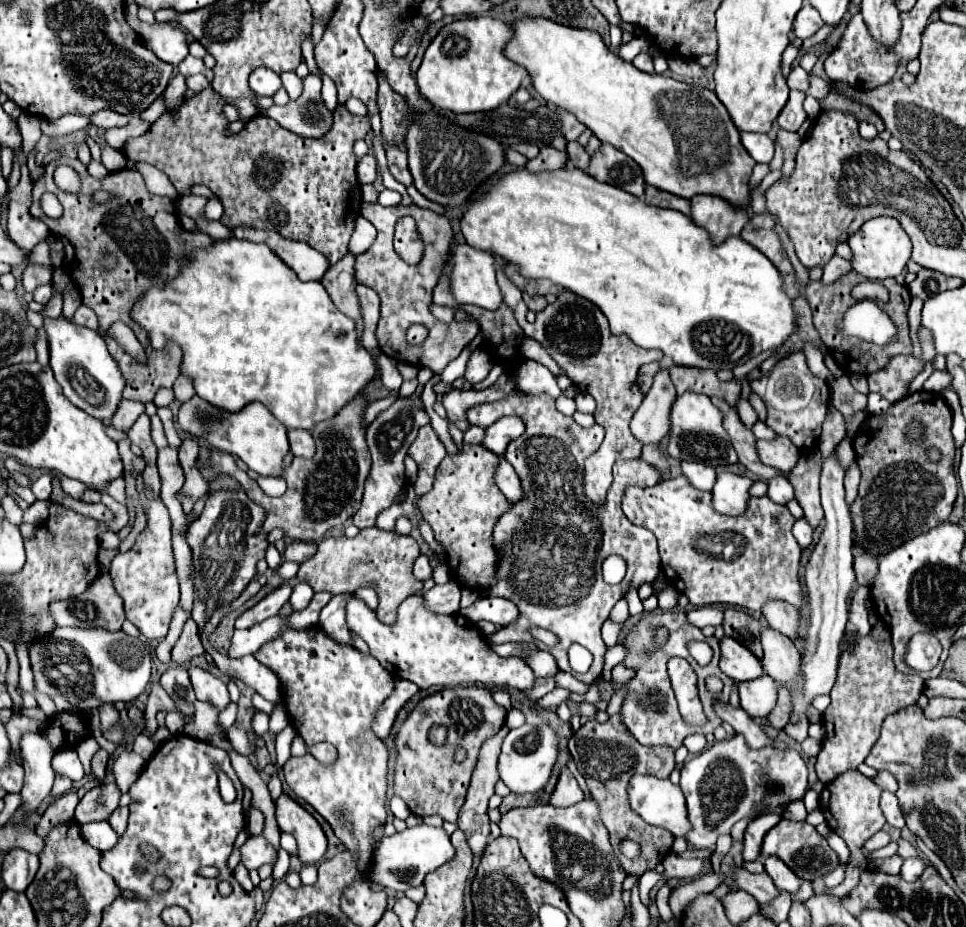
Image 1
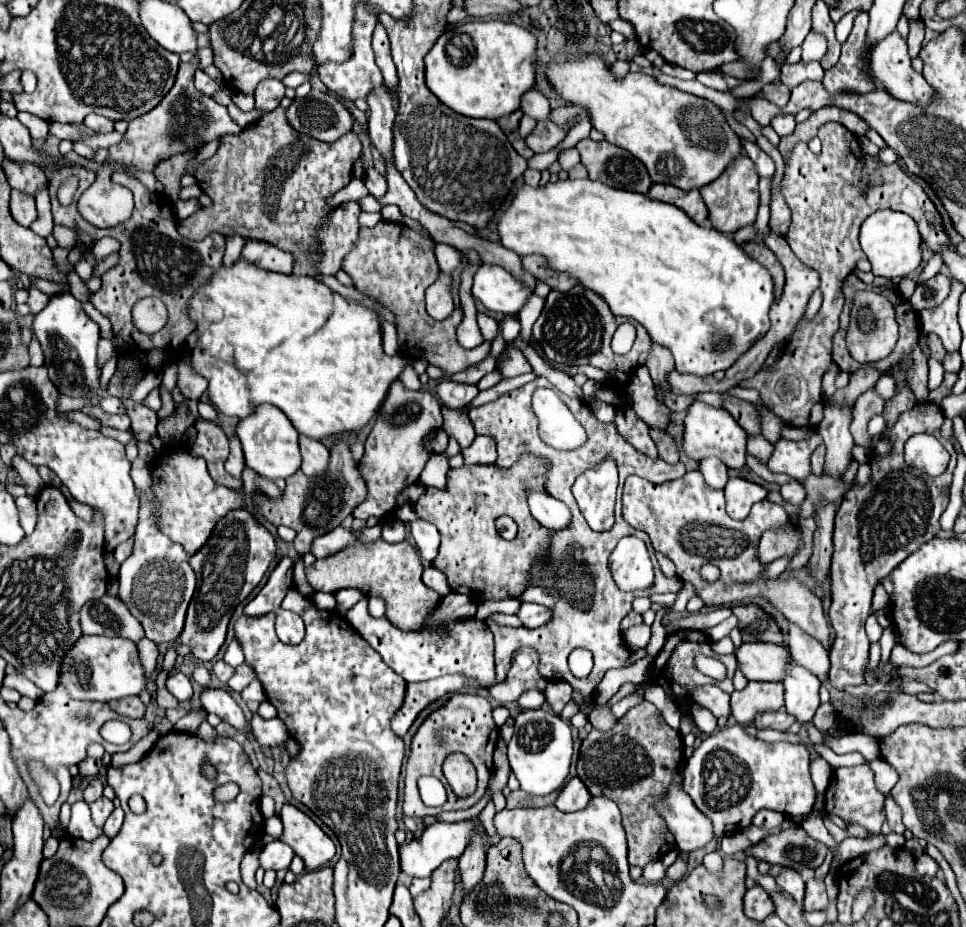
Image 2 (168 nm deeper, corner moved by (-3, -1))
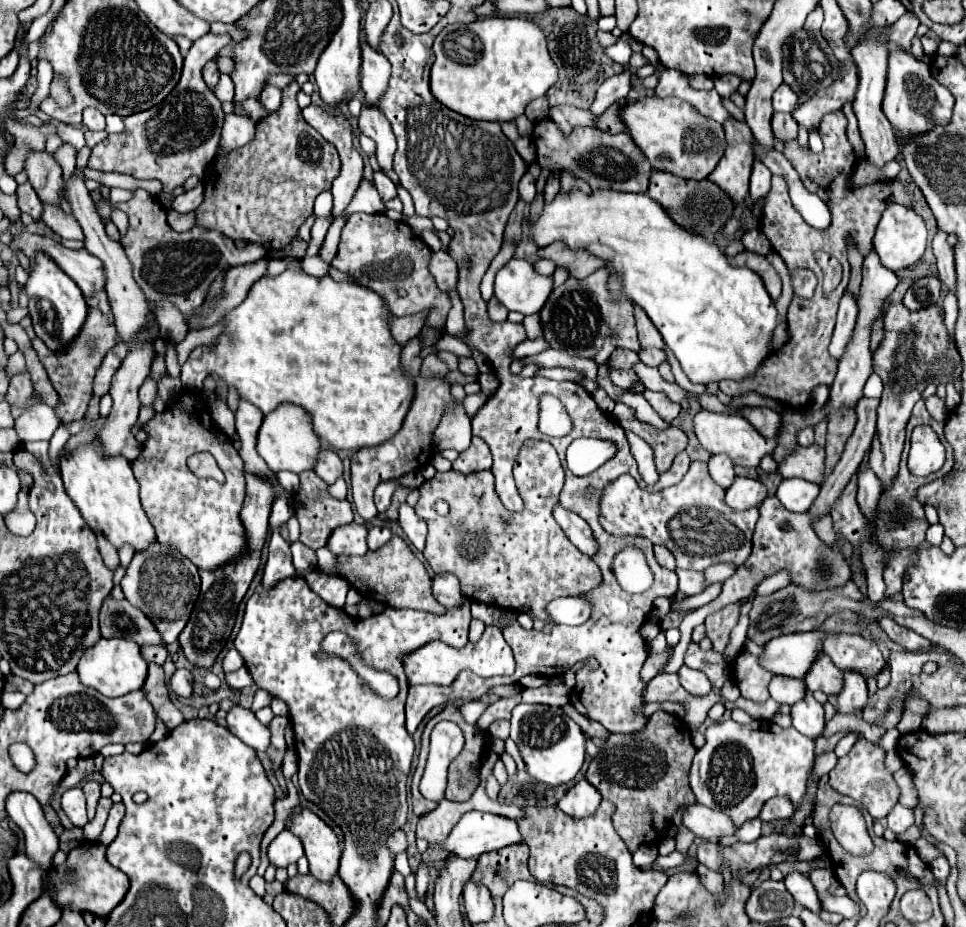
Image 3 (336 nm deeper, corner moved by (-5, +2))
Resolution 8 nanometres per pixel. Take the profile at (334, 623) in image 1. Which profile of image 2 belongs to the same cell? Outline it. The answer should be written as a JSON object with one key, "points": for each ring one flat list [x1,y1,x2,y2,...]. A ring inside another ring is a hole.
{"points":[[344,588,344,590,338,590,338,592,336,592,336,602,340,604,338,612,344,616,344,614,346,614,346,610,348,610,350,606,354,606,354,604,356,604,362,596,364,596,364,594,362,594,360,590,354,590,354,588]]}

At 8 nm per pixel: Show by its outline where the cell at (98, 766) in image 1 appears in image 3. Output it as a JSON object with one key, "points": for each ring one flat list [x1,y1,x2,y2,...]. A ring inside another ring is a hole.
{"points":[[88,781,82,789,84,789,86,801,88,801,88,819,92,819,92,817,94,817,96,803,98,803,98,799,100,799,100,783,98,783,98,781]]}

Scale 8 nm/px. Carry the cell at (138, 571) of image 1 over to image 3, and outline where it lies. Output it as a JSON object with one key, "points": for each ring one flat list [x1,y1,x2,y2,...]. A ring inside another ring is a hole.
{"points":[[158,541,144,551,134,553,120,585,124,597,154,623,164,643,174,643,178,639,200,595,200,575,196,565,184,555,180,555,180,551,176,551,174,547,166,547]]}

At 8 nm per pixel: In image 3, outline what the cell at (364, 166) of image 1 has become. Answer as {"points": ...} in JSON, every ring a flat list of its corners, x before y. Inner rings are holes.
{"points":[[376,171,374,177,372,177,372,181,374,181,374,185,376,185,376,189,378,189,380,197,382,197,382,201,388,201,388,199,396,197,396,185,392,183,392,179,386,173]]}

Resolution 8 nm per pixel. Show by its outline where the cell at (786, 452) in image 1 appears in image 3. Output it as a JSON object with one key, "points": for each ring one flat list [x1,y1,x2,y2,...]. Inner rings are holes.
{"points":[[798,445,788,457,778,463,778,473,786,477,800,477,812,483,820,483,824,475,824,449,810,445]]}

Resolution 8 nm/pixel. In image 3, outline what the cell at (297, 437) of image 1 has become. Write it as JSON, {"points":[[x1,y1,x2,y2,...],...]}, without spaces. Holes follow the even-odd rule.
{"points":[[320,447,320,453,318,453,318,461,314,465,314,473,326,481,328,485,332,485,336,481,338,475,342,475,342,461,340,457,336,455,336,451,328,449,328,447]]}

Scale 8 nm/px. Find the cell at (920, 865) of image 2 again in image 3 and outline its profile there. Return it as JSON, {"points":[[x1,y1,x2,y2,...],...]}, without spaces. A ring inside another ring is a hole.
{"points":[[936,857,934,861,930,861,930,871,934,873,934,877,938,881,944,881,948,877,948,871,950,871,946,857]]}

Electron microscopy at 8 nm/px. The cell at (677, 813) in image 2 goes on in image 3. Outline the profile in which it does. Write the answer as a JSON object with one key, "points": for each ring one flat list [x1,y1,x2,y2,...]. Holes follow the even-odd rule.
{"points":[[700,803,686,805,686,809,682,813,682,825,686,829,690,829,698,839,704,839,704,841,716,841,720,837,734,835,734,831,736,831,736,827,734,827,732,819,728,819,728,815,724,815,722,811,708,809]]}

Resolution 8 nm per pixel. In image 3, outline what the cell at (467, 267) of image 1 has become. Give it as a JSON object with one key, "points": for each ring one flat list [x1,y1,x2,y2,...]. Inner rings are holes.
{"points":[[512,257,494,279,494,295,508,309,532,315,542,309,552,291,552,277,538,275,532,263]]}

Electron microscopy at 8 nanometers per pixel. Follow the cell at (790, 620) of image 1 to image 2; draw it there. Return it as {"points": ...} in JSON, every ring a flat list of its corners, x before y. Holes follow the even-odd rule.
{"points":[[790,624,788,646,792,650,794,662,798,662,800,666,806,666,806,670,810,670,814,676,818,676,820,682,828,680,830,660,826,658,826,648,818,640,810,638,796,624]]}

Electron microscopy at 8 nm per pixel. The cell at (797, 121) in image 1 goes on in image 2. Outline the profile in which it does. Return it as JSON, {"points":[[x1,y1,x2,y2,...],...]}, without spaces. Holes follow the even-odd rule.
{"points":[[780,114,780,116,776,116,776,118,772,118,772,122,770,122,770,126,776,130,776,134,782,138,782,136,790,136,792,132,794,132,794,126,796,126,796,122,794,122,794,116,790,116,790,114]]}

